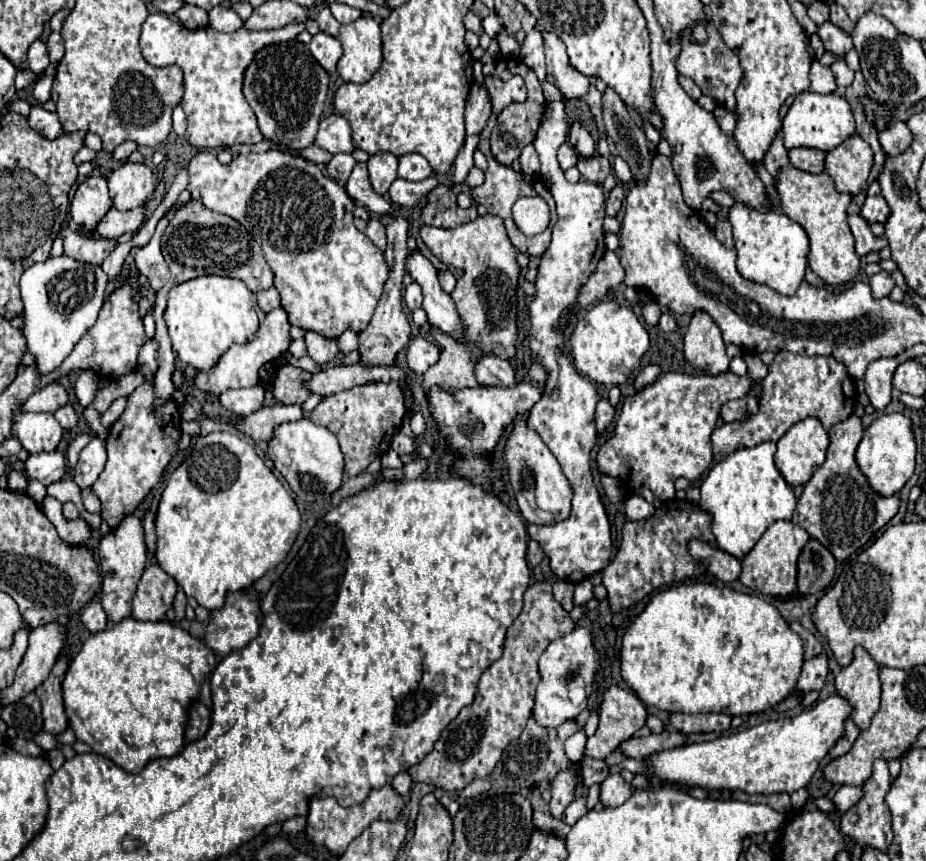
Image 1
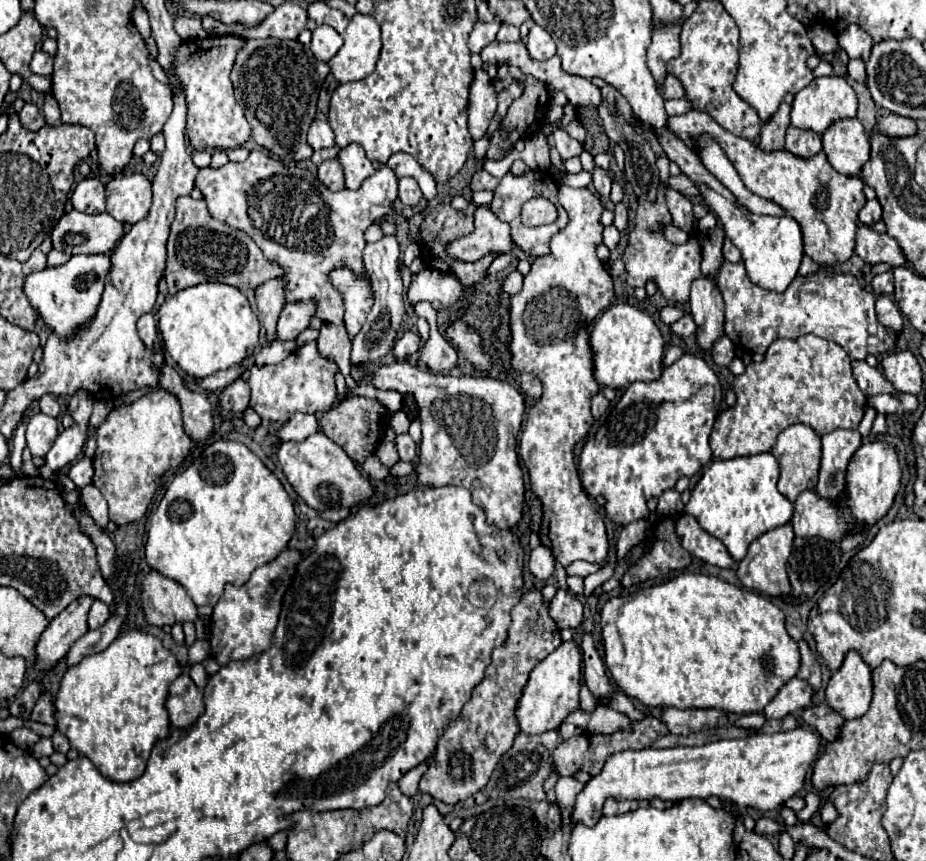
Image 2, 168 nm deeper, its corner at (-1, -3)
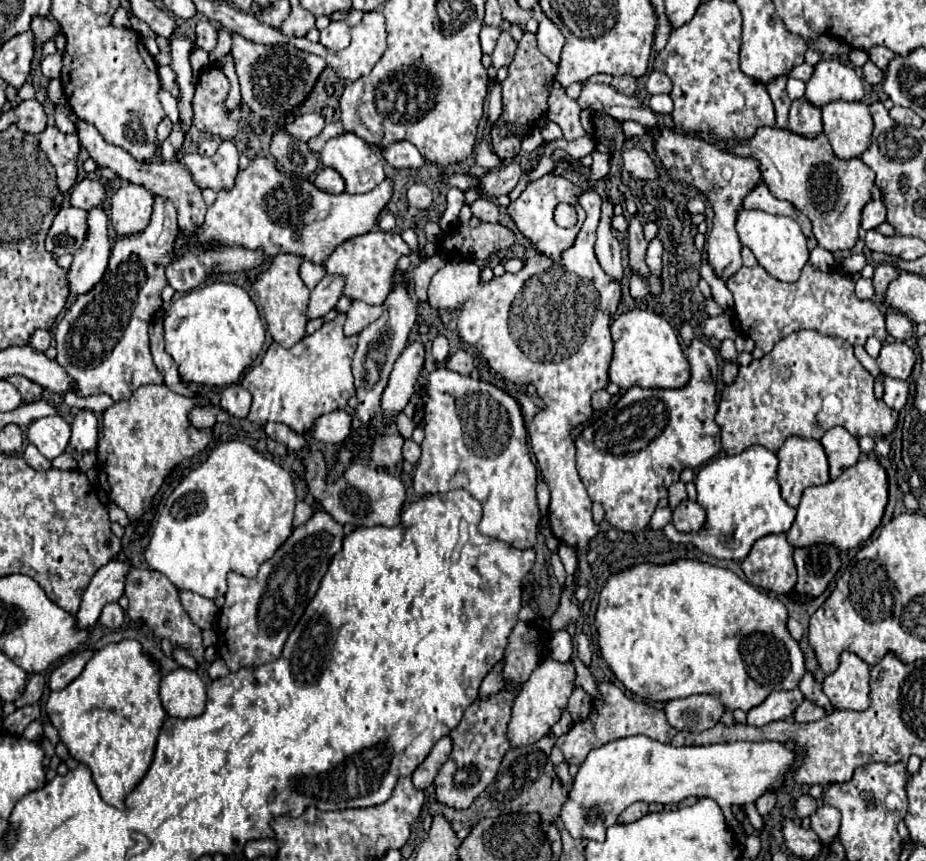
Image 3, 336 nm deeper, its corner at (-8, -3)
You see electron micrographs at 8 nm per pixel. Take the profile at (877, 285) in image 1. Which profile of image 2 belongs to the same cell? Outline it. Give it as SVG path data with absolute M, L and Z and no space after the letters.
M892 270L890 272L882 272L882 274L876 274L872 278L872 290L876 296L890 296L894 292L894 276L892 276Z

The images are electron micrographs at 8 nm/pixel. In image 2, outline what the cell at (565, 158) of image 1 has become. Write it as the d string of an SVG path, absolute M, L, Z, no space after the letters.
M556 130L556 132L552 134L552 142L554 142L556 150L560 152L562 160L568 160L568 158L572 158L572 156L580 156L580 152L584 150L582 144L580 144L578 140L570 138L568 132L564 132L564 130Z

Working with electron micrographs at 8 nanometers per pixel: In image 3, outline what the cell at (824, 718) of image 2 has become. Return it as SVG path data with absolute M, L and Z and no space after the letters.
M803 700L803 704L795 710L795 720L797 722L815 722L825 718L827 712L823 708L819 708L817 704L811 704L809 700Z

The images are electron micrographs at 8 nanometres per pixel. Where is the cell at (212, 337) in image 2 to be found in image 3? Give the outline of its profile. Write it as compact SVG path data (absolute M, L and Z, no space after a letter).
M215 281L171 302L165 316L165 352L179 364L183 380L229 386L239 382L245 368L259 356L265 333L251 296L241 286Z

